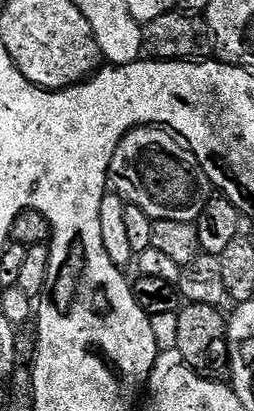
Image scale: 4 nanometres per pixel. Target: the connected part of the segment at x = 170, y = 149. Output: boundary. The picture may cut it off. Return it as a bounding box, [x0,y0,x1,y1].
[109,126,211,223]

